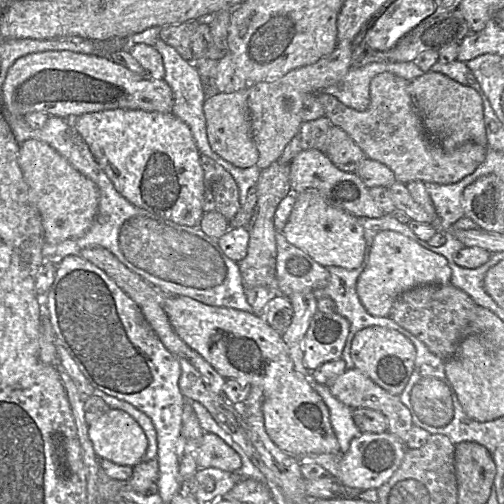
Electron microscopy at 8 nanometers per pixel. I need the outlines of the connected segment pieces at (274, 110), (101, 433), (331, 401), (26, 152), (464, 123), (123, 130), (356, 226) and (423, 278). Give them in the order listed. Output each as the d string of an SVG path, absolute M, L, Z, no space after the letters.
M341 42L331 54L314 64L291 70L280 78L247 87L251 134L259 152L257 167L265 169L279 159L286 145L299 132L303 122L302 107L305 96L321 93L322 89L342 80L351 69L352 52L352 43Z
M109 409L88 426L99 459L134 467L142 461L148 440L136 420L120 409Z
M314 383L313 387L329 409L330 423L340 446L339 452L345 454L352 439L361 434L353 420L353 409L335 398L327 385Z
M30 139L19 144L18 162L29 187L32 203L38 208L43 228L44 244L58 244L83 235L93 224L99 189L71 163L45 142Z
M429 71L410 82L409 92L431 142L439 144L444 150L453 150L465 142L487 146L483 102L473 88L444 74Z
M110 109L69 120L114 187L133 205L180 225L198 226L203 215L204 182L200 152L190 128L173 113Z
M315 189L294 194L293 209L281 231L285 238L324 267L337 266L347 270L359 267L363 262L366 244L359 218L332 206Z
M383 230L373 239L370 256L357 280L357 295L368 313L389 316L394 300L404 291L423 284L448 284L451 268L447 259L403 234Z

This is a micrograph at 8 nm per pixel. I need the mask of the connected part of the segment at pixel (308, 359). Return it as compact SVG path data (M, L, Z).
M317 311L303 339L303 361L309 371L341 358L349 334L349 321L337 312Z

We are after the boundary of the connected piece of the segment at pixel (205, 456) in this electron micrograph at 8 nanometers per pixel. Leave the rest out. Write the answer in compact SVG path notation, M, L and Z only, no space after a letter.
M205 432L196 450L196 463L199 468L218 468L236 473L242 465L240 455L220 437Z

